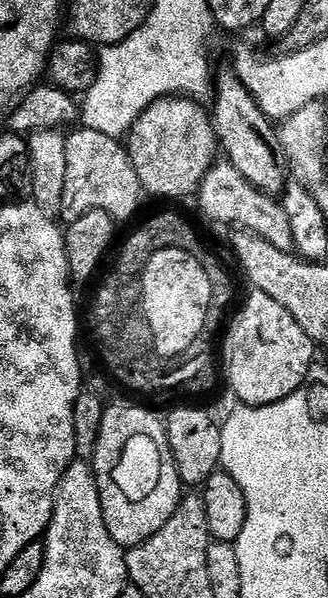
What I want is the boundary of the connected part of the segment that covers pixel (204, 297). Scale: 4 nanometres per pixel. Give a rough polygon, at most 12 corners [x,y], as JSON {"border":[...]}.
{"border":[[157,252],[141,273],[141,316],[158,355],[206,331],[212,285],[192,253]]}

